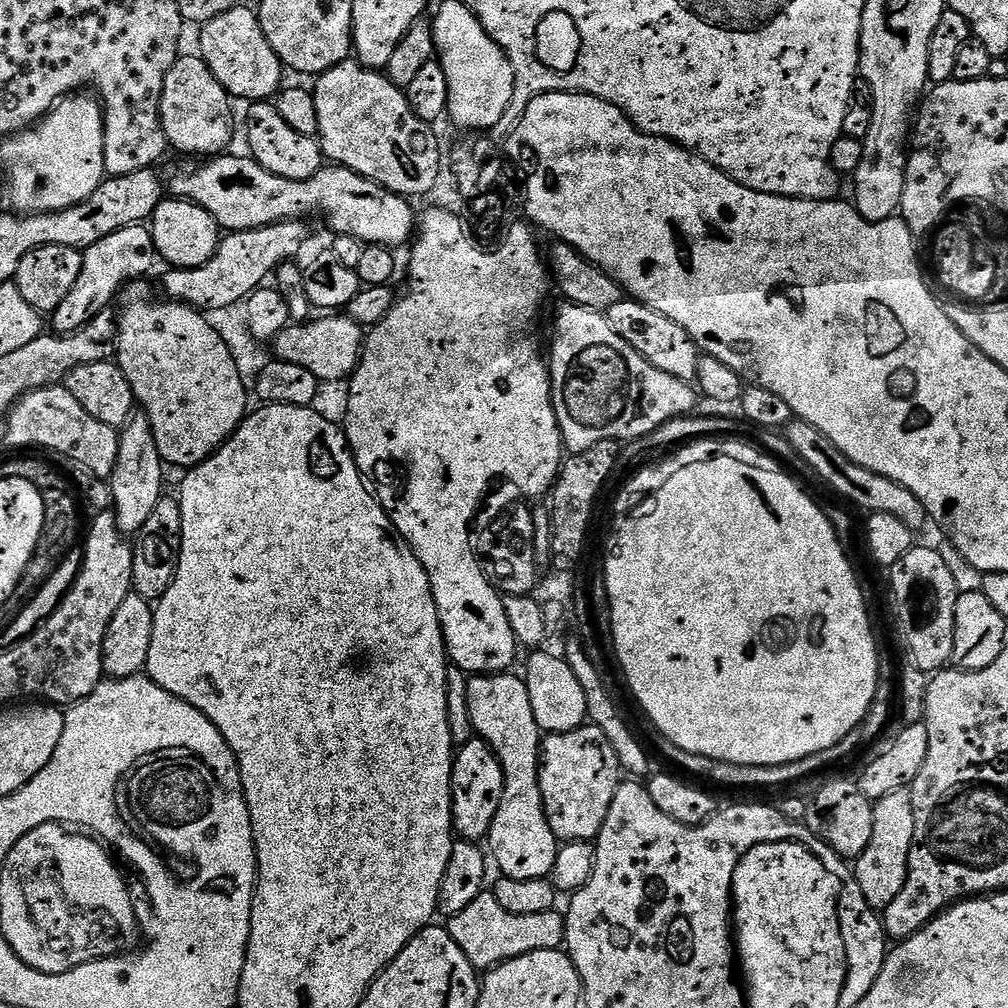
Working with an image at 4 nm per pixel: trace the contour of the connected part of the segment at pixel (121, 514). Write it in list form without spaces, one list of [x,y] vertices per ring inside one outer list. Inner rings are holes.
[[[143,414],[133,415],[132,419],[119,429],[120,445],[118,446],[118,462],[114,466],[110,477],[112,490],[112,508],[116,518],[116,524],[120,527],[125,537],[132,538],[139,533],[142,526],[146,526],[146,518],[150,518],[154,506],[158,506],[161,496],[165,495],[164,471],[166,465],[164,459],[158,454],[158,442],[154,442],[154,430],[150,426],[147,416]]]

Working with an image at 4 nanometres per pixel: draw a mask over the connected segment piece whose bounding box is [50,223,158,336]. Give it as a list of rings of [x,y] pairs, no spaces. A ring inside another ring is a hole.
[[[147,223],[122,226],[122,230],[114,230],[114,234],[106,234],[106,238],[102,238],[102,242],[94,242],[94,246],[83,249],[83,253],[82,274],[78,274],[78,282],[74,282],[74,287],[70,290],[70,294],[66,294],[66,298],[60,303],[58,310],[54,310],[50,314],[51,331],[61,336],[79,332],[80,328],[86,326],[100,312],[109,311],[111,304],[108,303],[115,296],[117,299],[132,281],[145,279],[149,275],[147,272],[158,264],[152,230]]]

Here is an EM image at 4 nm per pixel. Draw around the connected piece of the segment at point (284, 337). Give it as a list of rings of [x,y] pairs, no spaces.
[[[324,314],[321,316],[324,316],[321,320],[313,318],[307,324],[293,322],[288,325],[286,330],[282,330],[282,334],[278,334],[278,338],[274,341],[275,359],[294,362],[298,366],[310,370],[310,374],[314,374],[319,381],[348,380],[360,364],[360,355],[364,353],[365,329],[361,325],[355,324],[352,317],[347,314]]]

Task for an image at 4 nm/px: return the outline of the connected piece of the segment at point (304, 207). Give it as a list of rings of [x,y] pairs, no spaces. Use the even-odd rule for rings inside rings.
[[[221,154],[215,158],[209,159],[201,168],[196,168],[193,172],[180,172],[176,177],[173,178],[172,184],[170,180],[170,192],[175,199],[178,200],[189,200],[194,202],[198,206],[202,206],[202,210],[206,210],[206,214],[210,214],[216,219],[216,223],[220,225],[221,229],[225,233],[230,232],[245,232],[246,230],[254,230],[255,228],[265,228],[271,224],[280,224],[284,220],[299,220],[301,218],[309,218],[315,212],[321,212],[324,215],[324,220],[333,228],[333,233],[336,236],[353,236],[358,238],[365,244],[365,246],[370,244],[383,244],[385,248],[391,248],[393,250],[399,249],[399,244],[407,245],[409,241],[413,239],[414,233],[418,228],[418,216],[417,213],[412,213],[412,208],[407,199],[398,194],[394,194],[390,190],[386,190],[381,184],[376,184],[373,180],[367,180],[365,176],[359,176],[357,172],[351,172],[348,168],[341,168],[339,166],[324,166],[321,167],[318,174],[314,174],[310,178],[305,180],[291,180],[290,178],[278,178],[278,174],[270,174],[270,170],[266,170],[258,161],[249,158],[247,155],[244,156],[232,156],[233,154]]]

